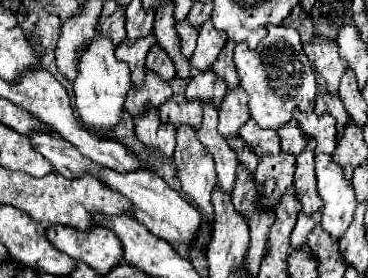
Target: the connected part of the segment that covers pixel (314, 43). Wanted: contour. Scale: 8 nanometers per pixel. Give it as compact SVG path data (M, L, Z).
M313 38L309 44L303 46L305 54L311 62L315 72L315 80L321 92L339 92L339 82L347 70L347 64L339 58L335 42L327 42L323 38Z

